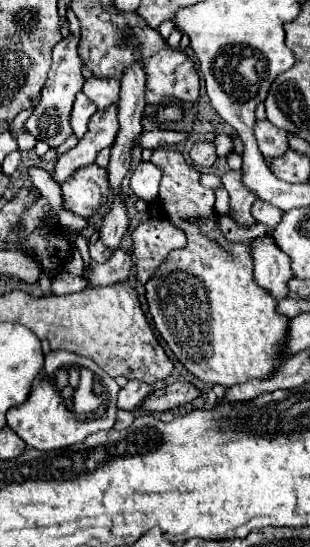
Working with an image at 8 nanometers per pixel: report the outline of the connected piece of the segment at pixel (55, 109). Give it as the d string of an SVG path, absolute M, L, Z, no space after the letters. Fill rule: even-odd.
M70 34L68 38L62 38L54 46L54 50L52 50L52 68L48 72L48 80L46 80L44 90L42 90L42 100L36 106L34 114L24 124L24 130L28 134L32 134L36 140L44 140L48 146L60 146L72 134L70 112L72 112L74 96L82 90L82 84L84 84L80 68L82 68L82 60L78 56L78 38Z

